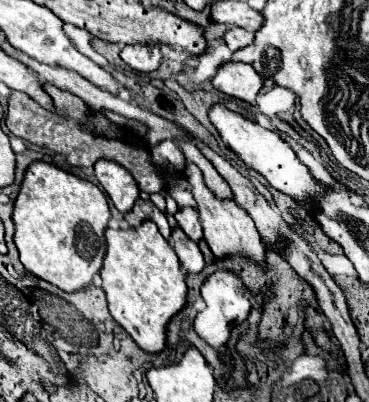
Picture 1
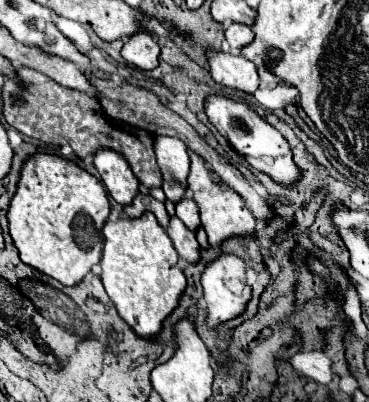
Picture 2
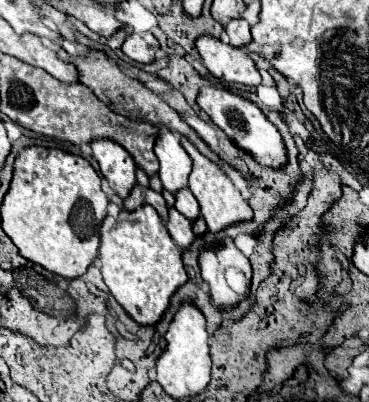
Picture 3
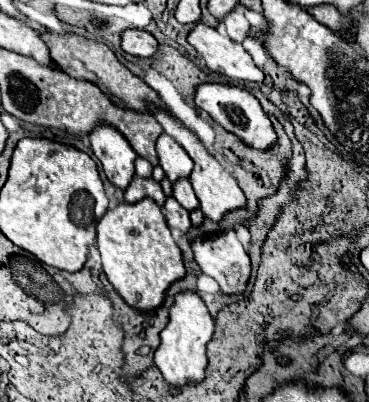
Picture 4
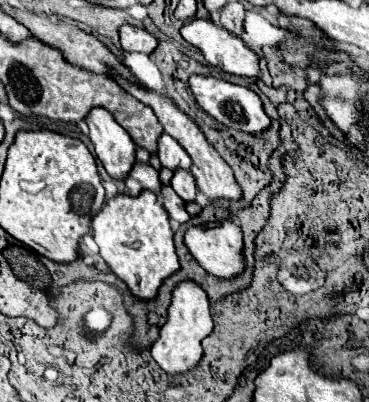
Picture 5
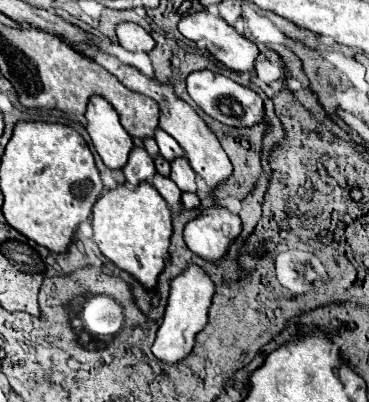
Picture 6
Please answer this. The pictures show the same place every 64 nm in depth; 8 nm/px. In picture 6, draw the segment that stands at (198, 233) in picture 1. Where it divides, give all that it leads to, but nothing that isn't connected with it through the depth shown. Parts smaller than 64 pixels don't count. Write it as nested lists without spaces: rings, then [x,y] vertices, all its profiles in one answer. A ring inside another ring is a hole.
[[[176,160],[170,166],[172,166],[170,178],[180,188],[180,192],[196,192],[196,182],[194,182],[196,174],[192,172],[188,160]]]

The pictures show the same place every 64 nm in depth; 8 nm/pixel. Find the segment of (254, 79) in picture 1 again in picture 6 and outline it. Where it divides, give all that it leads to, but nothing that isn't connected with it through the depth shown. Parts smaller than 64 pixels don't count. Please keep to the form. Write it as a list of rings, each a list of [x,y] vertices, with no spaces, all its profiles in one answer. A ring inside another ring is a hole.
[[[196,12],[196,14],[186,14],[180,18],[178,30],[184,38],[192,40],[192,42],[202,42],[206,46],[206,50],[212,54],[212,58],[216,62],[222,62],[228,70],[234,72],[252,72],[256,58],[258,58],[258,48],[256,44],[252,44],[250,40],[246,40],[244,36],[240,36],[232,26],[228,26],[220,16],[212,16],[210,12]]]

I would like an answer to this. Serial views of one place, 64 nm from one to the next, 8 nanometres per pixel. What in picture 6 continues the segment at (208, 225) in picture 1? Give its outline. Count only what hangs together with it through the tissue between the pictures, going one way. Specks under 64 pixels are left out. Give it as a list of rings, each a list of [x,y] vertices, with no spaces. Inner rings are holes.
[[[92,44],[92,46],[80,46],[78,50],[82,50],[82,52],[86,52],[88,56],[92,56],[94,62],[98,62],[98,64],[100,64],[102,68],[106,68],[110,74],[114,74],[128,90],[132,90],[132,92],[136,92],[136,94],[142,94],[142,96],[148,96],[148,98],[152,98],[154,102],[158,102],[158,106],[160,106],[160,128],[162,128],[164,132],[172,134],[172,138],[176,138],[176,142],[184,148],[192,170],[194,170],[202,180],[206,180],[206,184],[208,184],[210,190],[216,190],[218,186],[222,186],[222,184],[232,176],[232,164],[230,164],[226,152],[222,150],[218,138],[208,130],[208,126],[204,124],[204,120],[198,118],[198,114],[196,114],[186,102],[182,102],[182,100],[172,92],[170,86],[164,86],[164,84],[160,84],[158,80],[146,78],[144,74],[136,72],[136,70],[130,68],[130,66],[124,66],[122,62],[118,62],[116,56],[106,54],[104,50],[100,50],[100,48],[94,46],[94,44]]]

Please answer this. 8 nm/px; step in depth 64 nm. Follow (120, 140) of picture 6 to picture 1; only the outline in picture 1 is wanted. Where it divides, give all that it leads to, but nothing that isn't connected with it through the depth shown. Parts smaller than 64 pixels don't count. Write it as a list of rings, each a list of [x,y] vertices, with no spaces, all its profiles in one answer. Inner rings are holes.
[[[100,160],[94,166],[94,174],[96,174],[102,190],[108,194],[108,198],[116,206],[116,210],[122,214],[130,212],[140,194],[136,180],[130,176],[130,172],[120,168],[120,164],[116,164],[116,162]]]

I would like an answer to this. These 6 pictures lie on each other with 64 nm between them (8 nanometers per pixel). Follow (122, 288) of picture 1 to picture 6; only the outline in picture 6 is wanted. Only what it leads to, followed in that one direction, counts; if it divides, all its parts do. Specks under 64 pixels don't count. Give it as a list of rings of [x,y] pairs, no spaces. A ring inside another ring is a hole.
[[[142,182],[138,188],[118,186],[116,190],[106,190],[94,206],[92,214],[92,228],[94,240],[100,252],[120,270],[128,272],[136,278],[146,290],[154,290],[158,284],[158,276],[166,268],[170,258],[170,236],[172,236],[172,222],[170,222],[170,208],[160,200],[160,194],[152,184]]]

